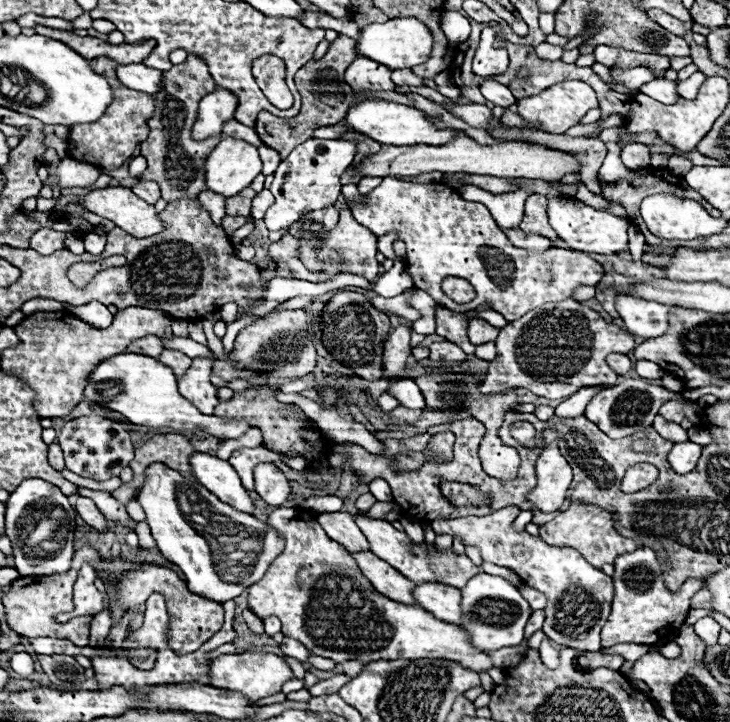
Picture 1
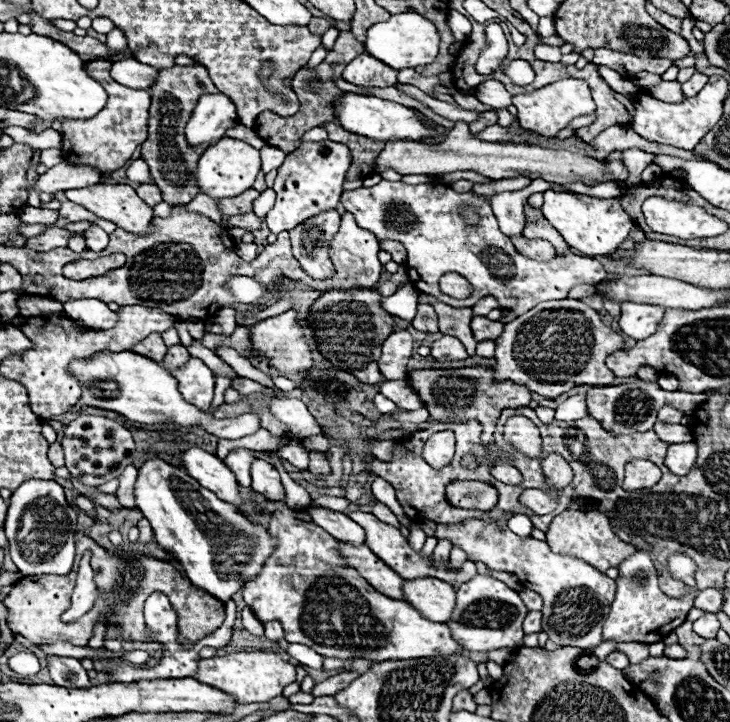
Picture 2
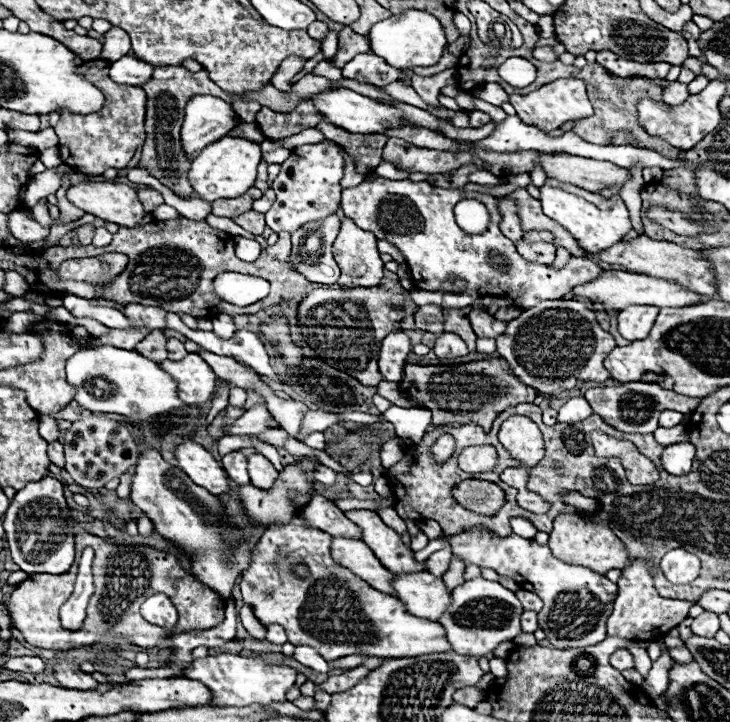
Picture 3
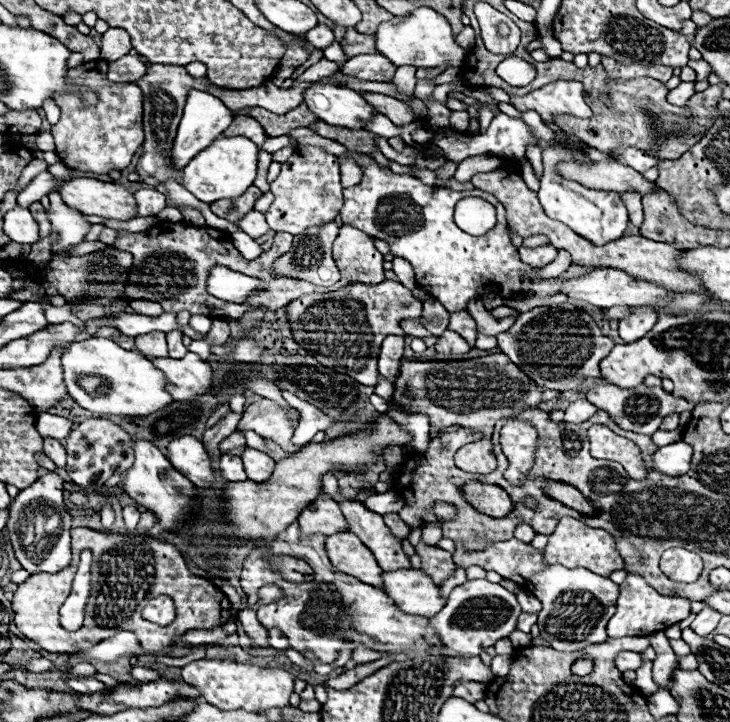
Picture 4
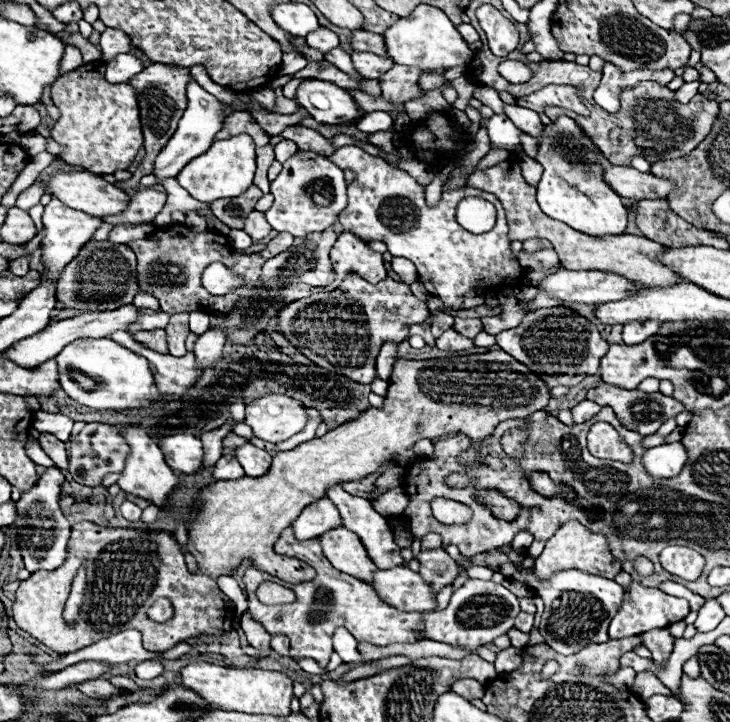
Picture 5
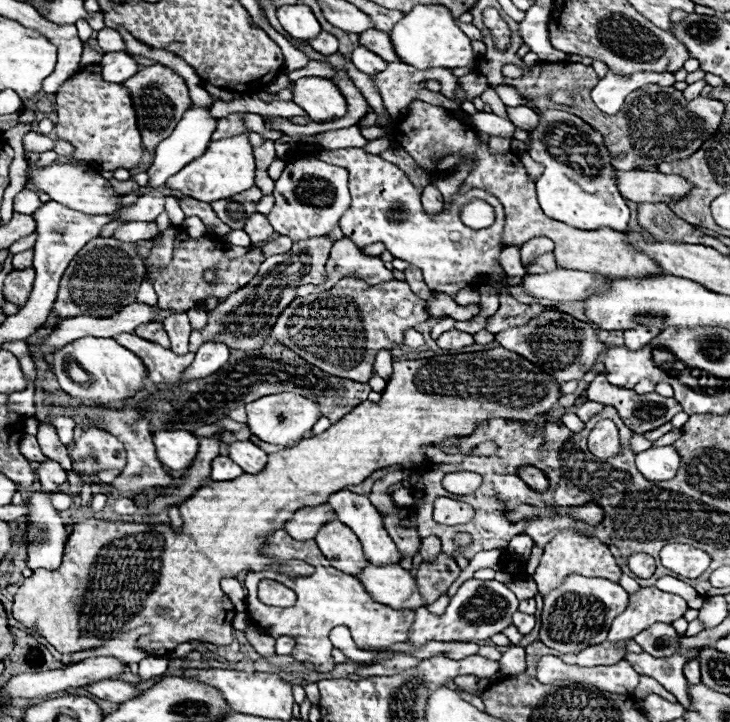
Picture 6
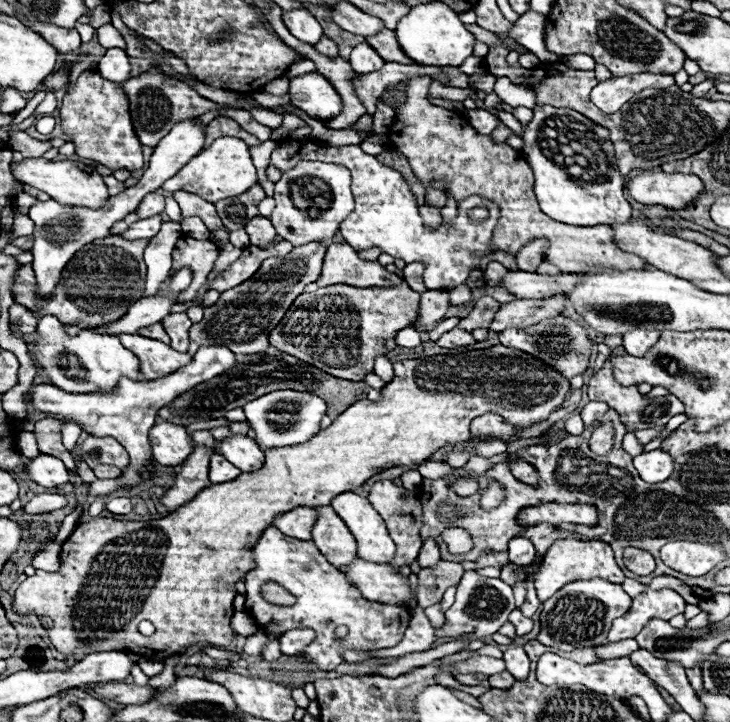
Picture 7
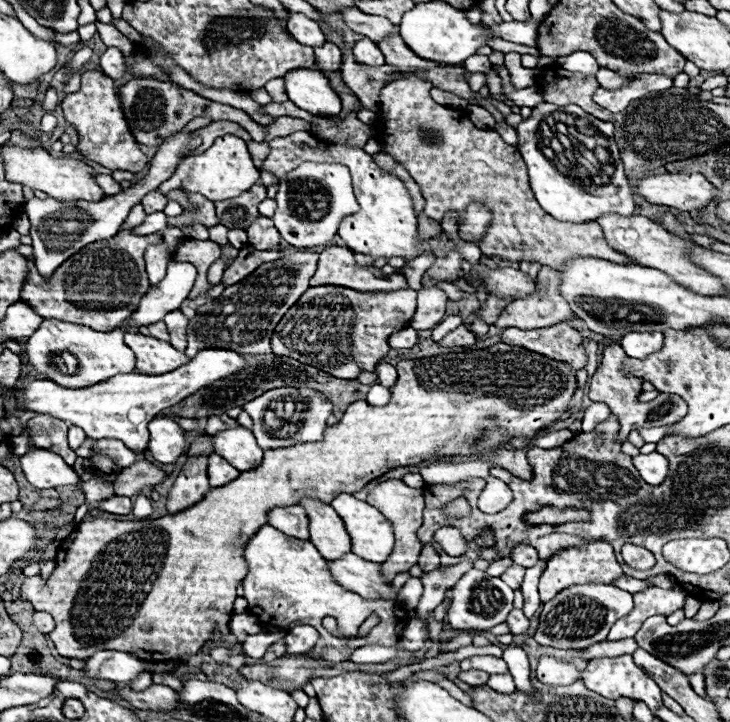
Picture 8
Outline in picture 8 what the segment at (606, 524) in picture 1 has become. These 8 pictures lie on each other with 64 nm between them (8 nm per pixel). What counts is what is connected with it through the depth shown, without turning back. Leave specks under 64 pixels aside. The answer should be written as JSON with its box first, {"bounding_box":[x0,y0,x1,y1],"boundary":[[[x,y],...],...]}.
{"bounding_box":[540,540,622,602],"boundary":[[[596,540],[596,542],[588,542],[588,544],[580,544],[580,546],[568,546],[562,548],[558,552],[554,552],[548,560],[546,560],[546,568],[540,576],[540,600],[548,602],[552,600],[552,596],[556,596],[556,592],[568,588],[570,584],[586,584],[586,582],[604,582],[604,584],[612,584],[622,576],[622,568],[616,562],[614,550],[608,542]]]}

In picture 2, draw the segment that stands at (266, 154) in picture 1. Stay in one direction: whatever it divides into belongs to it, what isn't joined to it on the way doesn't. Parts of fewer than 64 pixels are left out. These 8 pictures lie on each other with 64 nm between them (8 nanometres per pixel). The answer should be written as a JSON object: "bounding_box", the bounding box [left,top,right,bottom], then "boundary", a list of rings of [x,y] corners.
{"bounding_box":[260,146,286,174],"boundary":[[[264,146],[260,150],[260,156],[262,156],[262,170],[264,170],[264,174],[268,174],[270,170],[276,170],[286,158],[286,154],[282,154],[278,148],[272,148],[272,146]]]}

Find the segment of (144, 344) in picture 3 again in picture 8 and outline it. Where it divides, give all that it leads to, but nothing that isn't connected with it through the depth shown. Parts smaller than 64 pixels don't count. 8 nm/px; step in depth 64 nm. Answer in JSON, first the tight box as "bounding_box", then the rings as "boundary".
{"bounding_box":[138,322,170,342],"boundary":[[[156,322],[156,324],[150,324],[150,326],[142,326],[138,332],[144,334],[144,336],[156,336],[156,338],[160,338],[164,342],[170,341],[170,336],[168,336],[167,327],[164,322]]]}

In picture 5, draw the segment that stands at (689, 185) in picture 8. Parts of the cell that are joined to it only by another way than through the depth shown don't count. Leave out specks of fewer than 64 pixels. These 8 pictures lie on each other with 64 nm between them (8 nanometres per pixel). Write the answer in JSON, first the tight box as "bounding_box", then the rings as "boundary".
{"bounding_box":[602,164,672,200],"boundary":[[[610,164],[604,168],[602,178],[622,198],[634,198],[634,200],[650,198],[650,200],[654,200],[654,198],[668,196],[668,192],[672,190],[672,182],[660,180],[652,174],[638,172],[636,168],[628,168],[628,166]]]}

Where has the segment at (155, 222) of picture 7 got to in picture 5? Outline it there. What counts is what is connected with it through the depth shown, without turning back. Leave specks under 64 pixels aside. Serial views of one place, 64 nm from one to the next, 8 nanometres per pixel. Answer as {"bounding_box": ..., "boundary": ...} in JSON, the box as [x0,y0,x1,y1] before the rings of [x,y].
{"bounding_box":[108,224,154,244],"boundary":[[[144,224],[144,226],[136,226],[136,228],[124,228],[124,226],[114,226],[108,234],[108,240],[114,244],[126,244],[128,240],[136,240],[136,238],[144,238],[152,234],[154,224]]]}

